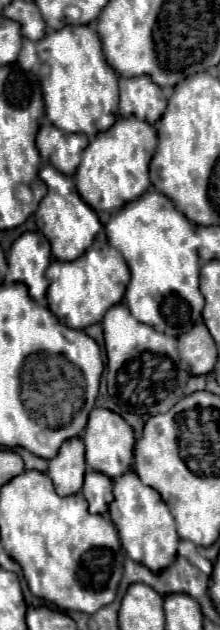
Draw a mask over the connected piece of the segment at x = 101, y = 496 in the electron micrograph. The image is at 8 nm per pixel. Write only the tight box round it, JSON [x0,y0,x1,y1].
[82,470,114,516]

